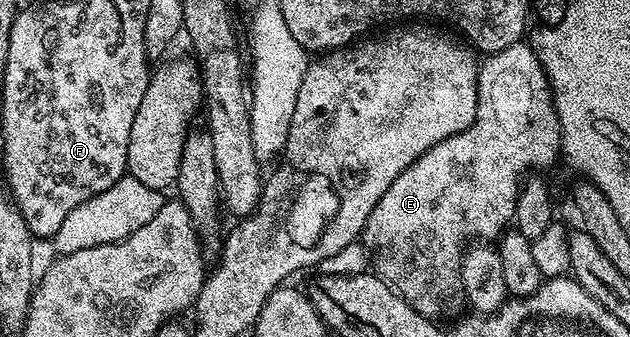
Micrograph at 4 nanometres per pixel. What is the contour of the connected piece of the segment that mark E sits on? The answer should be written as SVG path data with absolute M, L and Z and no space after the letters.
M531 44L511 45L497 53L487 54L479 62L479 72L476 74L476 94L478 95L478 107L476 108L476 118L472 126L450 139L442 139L433 149L423 153L414 163L410 163L410 167L406 167L406 171L402 171L402 175L398 175L398 179L394 179L394 183L390 183L386 195L382 195L382 199L378 199L374 211L370 211L370 219L366 219L366 227L362 234L362 244L370 254L370 261L375 272L383 277L400 296L406 299L406 303L410 303L410 307L414 307L414 311L418 311L423 317L433 319L452 317L459 311L460 305L462 309L464 288L460 282L460 261L464 258L466 246L473 239L479 239L484 243L495 242L501 232L507 230L513 224L516 216L516 196L525 174L529 170L544 171L540 169L550 168L555 163L556 157L558 161L562 153L560 147L560 120L552 102L552 88L548 86L548 77L544 73L542 63L534 55Z

